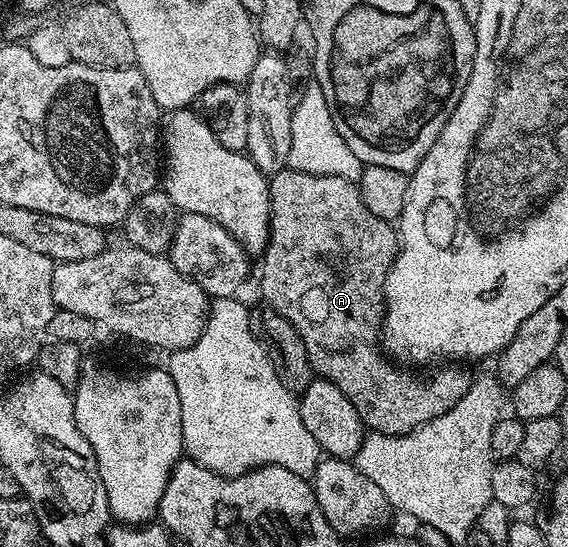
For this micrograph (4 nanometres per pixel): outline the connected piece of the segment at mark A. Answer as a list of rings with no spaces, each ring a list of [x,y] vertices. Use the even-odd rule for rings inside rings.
[[[286,167],[282,172],[276,172],[275,175],[268,177],[270,190],[270,224],[269,240],[266,242],[263,259],[261,264],[261,292],[265,295],[264,303],[268,307],[275,309],[303,338],[303,346],[307,346],[307,358],[311,362],[314,373],[322,380],[330,380],[359,410],[359,418],[365,423],[366,429],[374,432],[382,432],[388,436],[402,436],[408,432],[414,432],[419,426],[439,418],[439,414],[447,414],[467,394],[471,383],[471,376],[465,372],[460,372],[460,367],[449,366],[453,368],[441,368],[438,372],[433,372],[430,376],[412,376],[409,372],[404,372],[404,367],[387,359],[382,345],[379,343],[379,337],[383,332],[383,321],[385,319],[385,279],[389,273],[389,268],[393,265],[393,259],[397,256],[399,247],[399,237],[395,231],[394,225],[383,218],[375,218],[367,206],[363,206],[361,189],[354,181],[338,176],[324,176],[323,174],[307,174],[291,167]]]

